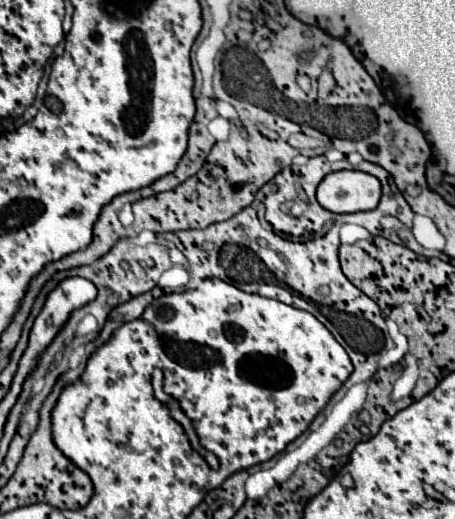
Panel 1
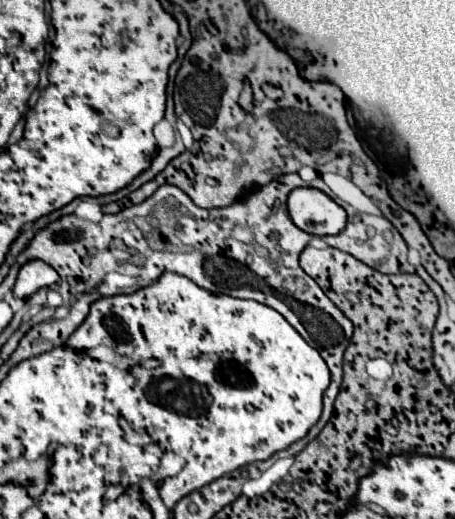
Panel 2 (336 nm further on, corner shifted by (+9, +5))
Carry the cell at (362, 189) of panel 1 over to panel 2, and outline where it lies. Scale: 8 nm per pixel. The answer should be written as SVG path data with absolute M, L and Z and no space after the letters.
M295 188L289 194L289 216L309 234L339 234L347 224L347 212L317 188Z

